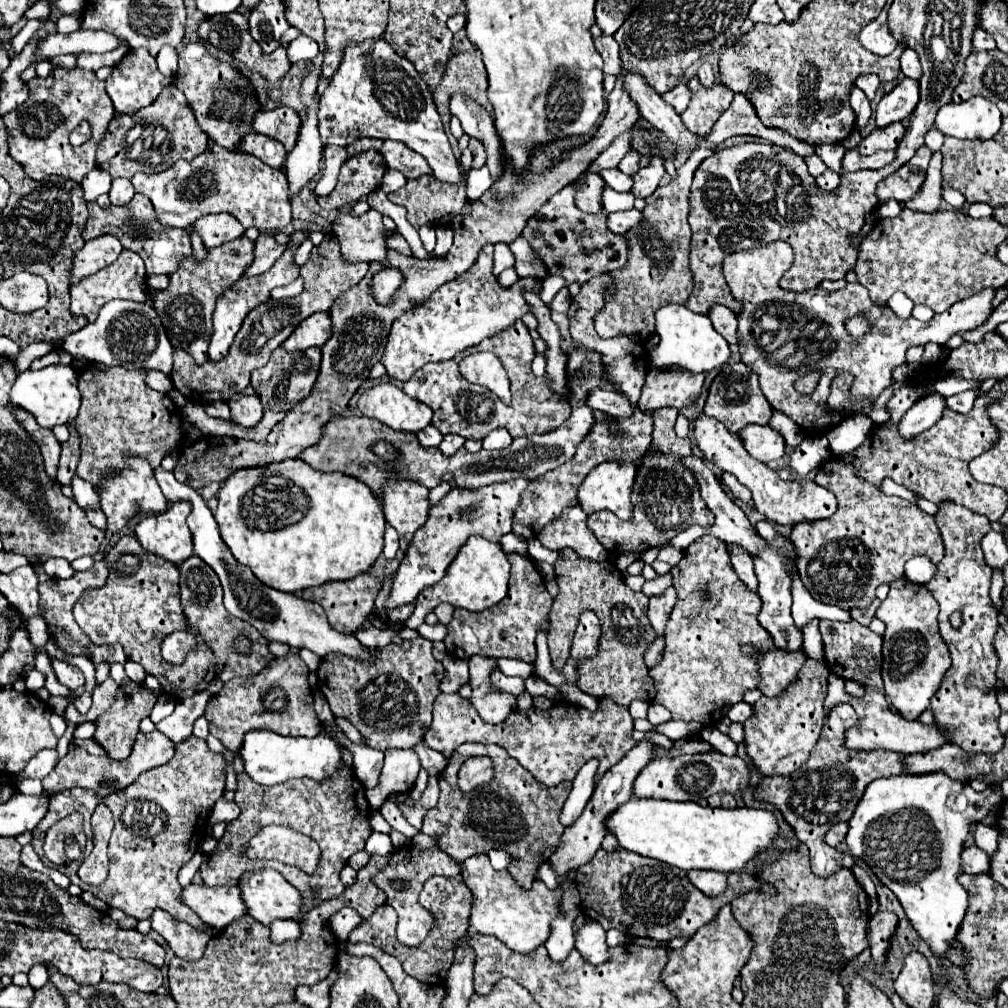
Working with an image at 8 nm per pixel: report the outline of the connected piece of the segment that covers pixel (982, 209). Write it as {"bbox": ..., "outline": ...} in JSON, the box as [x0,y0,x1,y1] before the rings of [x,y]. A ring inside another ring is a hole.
{"bbox":[968,203,994,219],"outline":[[[974,203],[974,205],[970,205],[970,209],[968,209],[968,215],[970,215],[972,219],[990,217],[992,213],[994,213],[994,209],[992,209],[990,205],[986,205],[986,203]]]}

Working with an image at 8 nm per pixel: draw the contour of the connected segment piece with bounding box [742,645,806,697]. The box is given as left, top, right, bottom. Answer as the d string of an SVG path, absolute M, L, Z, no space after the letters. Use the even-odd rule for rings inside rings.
M746 645L742 647L742 653L758 661L758 671L762 679L758 689L766 697L778 697L790 683L794 683L798 677L798 671L806 661L806 655L802 651L784 653L780 649L770 649L766 653L760 653L758 649Z

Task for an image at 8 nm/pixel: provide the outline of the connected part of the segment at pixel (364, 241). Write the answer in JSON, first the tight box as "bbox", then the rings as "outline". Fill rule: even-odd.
{"bbox":[332,209,386,263],"outline":[[[376,209],[364,215],[340,213],[332,223],[332,233],[338,237],[342,259],[348,263],[382,261],[386,255],[386,227]]]}

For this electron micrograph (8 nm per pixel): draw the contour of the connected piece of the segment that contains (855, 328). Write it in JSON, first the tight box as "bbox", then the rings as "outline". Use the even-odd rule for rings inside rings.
{"bbox":[846,315,868,337],"outline":[[[858,315],[858,317],[852,317],[850,319],[850,323],[846,325],[846,329],[848,329],[848,333],[850,335],[854,335],[854,337],[862,337],[862,335],[866,335],[868,333],[868,321],[862,317],[862,315]]]}

